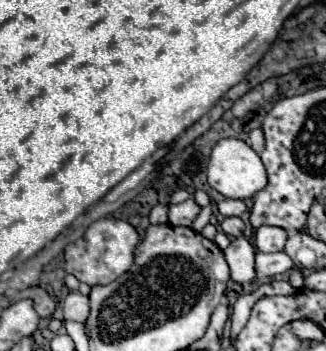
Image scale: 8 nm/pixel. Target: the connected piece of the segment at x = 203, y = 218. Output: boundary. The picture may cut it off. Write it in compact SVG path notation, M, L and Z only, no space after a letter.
M202 207L202 209L200 209L200 213L198 213L198 217L196 217L196 219L194 219L194 223L192 223L192 229L200 233L200 231L202 231L202 227L210 221L211 216L212 207Z

